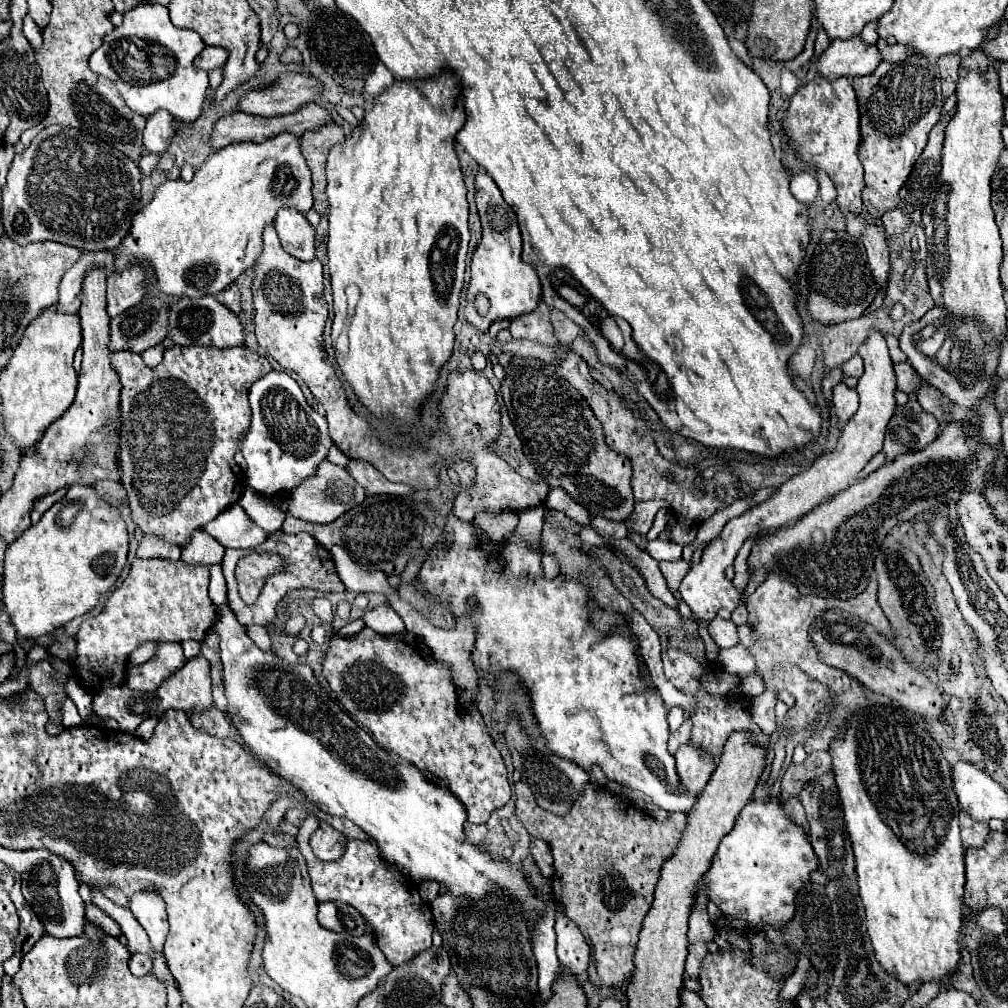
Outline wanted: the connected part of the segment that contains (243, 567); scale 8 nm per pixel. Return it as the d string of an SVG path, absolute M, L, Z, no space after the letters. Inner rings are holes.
M246 553L238 565L236 565L236 581L238 591L244 603L254 603L260 595L262 585L266 583L266 577L278 569L282 569L284 559L270 553Z

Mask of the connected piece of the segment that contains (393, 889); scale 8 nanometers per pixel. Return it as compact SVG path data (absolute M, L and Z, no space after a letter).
M310 815L300 825L298 849L306 857L308 873L312 877L312 889L318 901L338 899L356 907L362 917L374 927L374 937L382 953L392 965L406 963L414 953L420 953L432 945L434 917L430 905L422 900L418 885L408 879L396 865L386 863L378 855L378 847L370 841L348 839L344 855L336 861L320 861L310 849L310 835L316 831L316 817Z

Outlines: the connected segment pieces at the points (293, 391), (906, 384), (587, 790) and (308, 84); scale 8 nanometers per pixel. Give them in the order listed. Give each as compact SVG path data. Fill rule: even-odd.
M270 371L250 387L252 423L242 441L242 455L248 463L248 485L260 495L290 493L306 477L314 477L318 465L326 459L332 439L326 417L316 413L302 395L298 383L284 371Z
M896 363L894 365L896 371L896 379L898 379L898 389L904 393L916 393L922 385L920 375L912 369L910 363Z
M522 781L516 785L516 817L524 823L528 833L532 837L544 839L554 855L554 875L552 875L552 891L558 903L562 903L564 913L580 927L582 935L588 937L592 959L596 963L598 977L602 985L618 987L618 983L628 985L634 973L634 951L638 943L638 933L642 929L642 921L646 913L652 907L654 901L654 889L660 877L660 869L666 863L670 855L674 855L674 849L680 843L682 831L686 829L686 815L684 813L670 813L666 821L656 821L648 813L640 811L632 805L630 799L624 799L620 795L614 795L608 787L588 783L584 787L584 795L572 803L568 815L558 817L550 811L544 811L530 787Z
M282 73L274 85L246 91L238 103L238 109L260 117L286 115L310 101L318 101L320 95L322 83L318 79L300 73Z

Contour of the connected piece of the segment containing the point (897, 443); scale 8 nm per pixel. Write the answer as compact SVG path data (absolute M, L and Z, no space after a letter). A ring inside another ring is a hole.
M910 399L906 405L896 407L884 439L884 453L888 461L896 455L920 451L930 445L940 433L940 423L934 415L922 411L916 399Z

